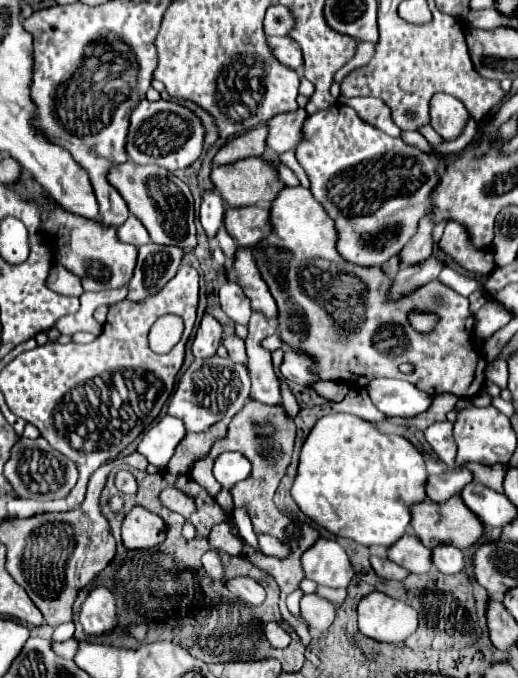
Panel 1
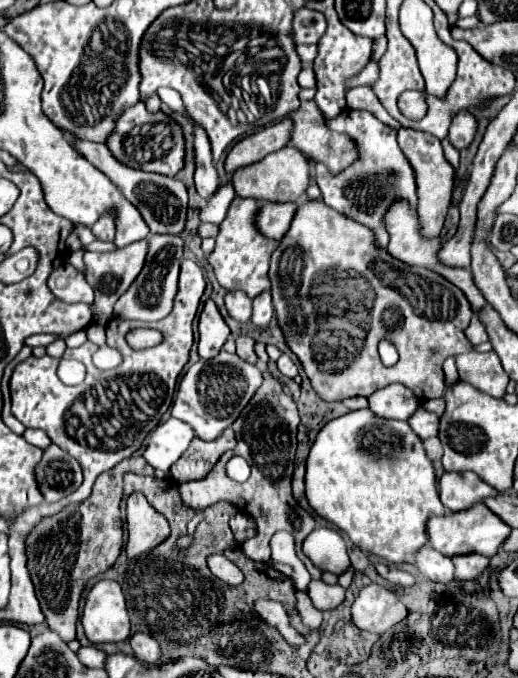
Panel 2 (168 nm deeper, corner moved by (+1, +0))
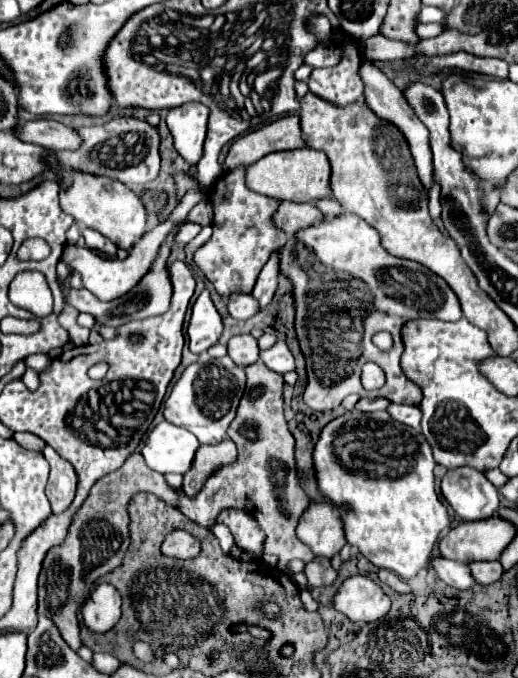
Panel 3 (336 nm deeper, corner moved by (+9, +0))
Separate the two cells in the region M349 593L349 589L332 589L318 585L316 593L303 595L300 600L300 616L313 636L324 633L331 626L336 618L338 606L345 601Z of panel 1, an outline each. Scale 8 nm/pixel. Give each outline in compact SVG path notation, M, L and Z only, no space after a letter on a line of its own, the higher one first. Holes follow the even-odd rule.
M318 585L316 591L316 594L324 596L324 598L328 598L328 600L331 600L331 602L334 602L334 604L337 604L338 606L341 605L343 601L345 601L349 593L350 593L349 589L344 588L332 589L330 587L322 585Z
M316 593L304 594L301 598L300 616L313 636L318 636L331 626L336 618L337 604Z

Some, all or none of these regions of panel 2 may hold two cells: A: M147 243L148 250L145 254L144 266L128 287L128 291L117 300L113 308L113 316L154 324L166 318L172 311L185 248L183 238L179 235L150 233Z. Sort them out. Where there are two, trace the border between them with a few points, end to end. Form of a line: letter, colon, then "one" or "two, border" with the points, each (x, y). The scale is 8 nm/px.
A: one

